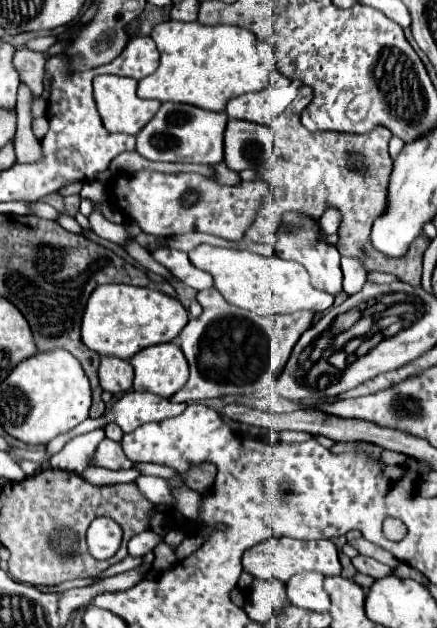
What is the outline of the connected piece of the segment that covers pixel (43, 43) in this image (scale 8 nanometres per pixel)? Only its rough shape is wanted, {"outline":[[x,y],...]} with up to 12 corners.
{"outline":[[37,37],[25,43],[33,51],[47,51],[57,37]]}

